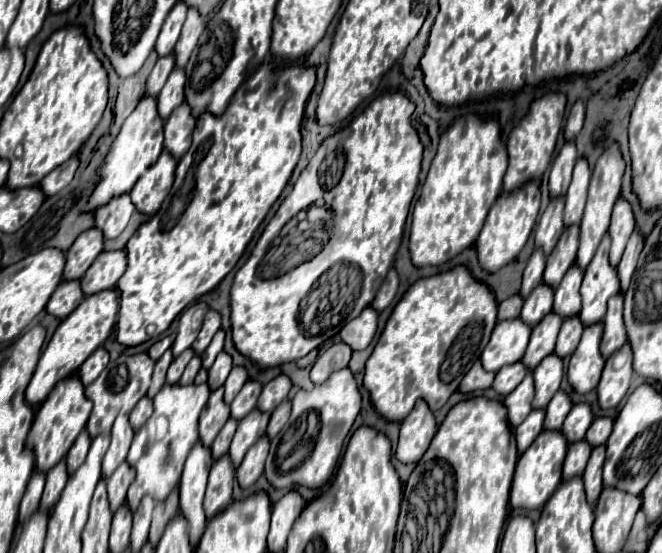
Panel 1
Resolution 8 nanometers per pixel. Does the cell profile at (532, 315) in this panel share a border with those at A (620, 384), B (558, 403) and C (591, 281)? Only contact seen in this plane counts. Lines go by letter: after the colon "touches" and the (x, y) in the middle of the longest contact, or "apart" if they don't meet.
A: apart
B: apart
C: apart

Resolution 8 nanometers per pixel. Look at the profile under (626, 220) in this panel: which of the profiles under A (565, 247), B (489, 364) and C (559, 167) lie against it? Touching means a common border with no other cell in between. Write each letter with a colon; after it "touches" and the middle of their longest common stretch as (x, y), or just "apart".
A: apart
B: apart
C: apart

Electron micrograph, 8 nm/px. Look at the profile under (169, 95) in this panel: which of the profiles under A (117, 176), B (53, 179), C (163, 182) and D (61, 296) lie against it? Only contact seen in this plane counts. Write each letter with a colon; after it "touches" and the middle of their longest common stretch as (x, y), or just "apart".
A: touches (157, 111)
B: apart
C: apart
D: apart

